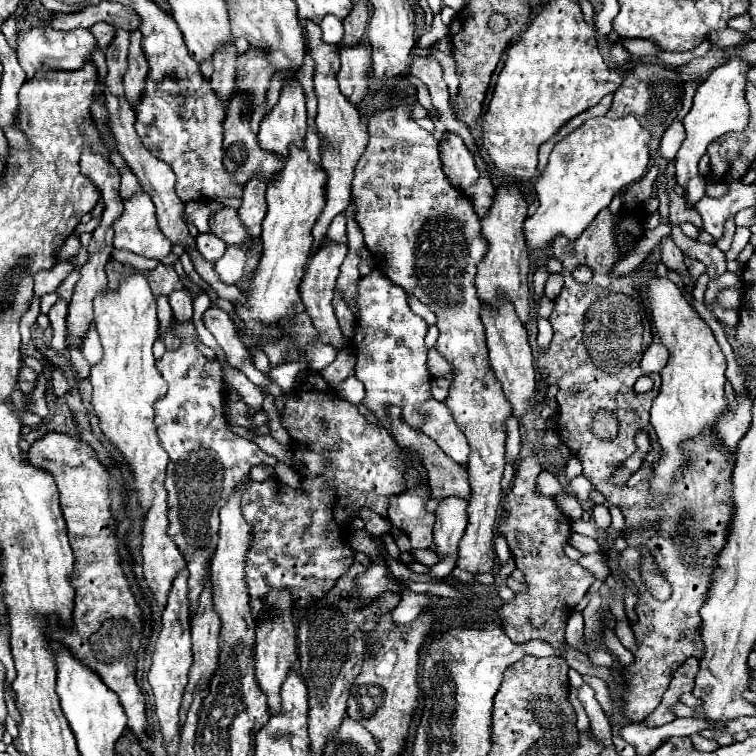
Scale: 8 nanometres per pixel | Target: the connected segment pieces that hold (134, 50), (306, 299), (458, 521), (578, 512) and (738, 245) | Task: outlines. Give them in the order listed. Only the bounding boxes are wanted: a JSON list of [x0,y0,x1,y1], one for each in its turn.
[[124,30,148,106],[300,242,346,348],[428,496,466,584],[554,492,582,520],[726,228,750,260]]

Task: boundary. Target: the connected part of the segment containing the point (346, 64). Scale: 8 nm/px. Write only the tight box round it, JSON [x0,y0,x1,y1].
[336,40,372,104]

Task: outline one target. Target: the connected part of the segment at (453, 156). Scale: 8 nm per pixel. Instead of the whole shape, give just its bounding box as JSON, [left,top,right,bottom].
[440,130,478,192]

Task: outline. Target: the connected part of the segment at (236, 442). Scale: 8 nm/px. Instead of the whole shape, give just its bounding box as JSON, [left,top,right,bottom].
[154,320,278,610]

